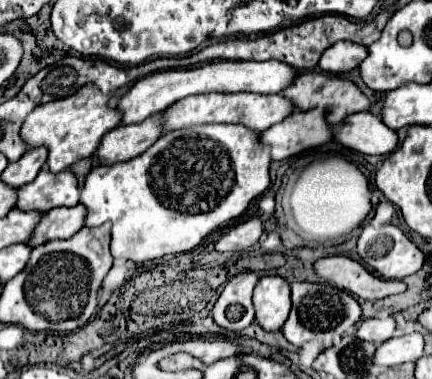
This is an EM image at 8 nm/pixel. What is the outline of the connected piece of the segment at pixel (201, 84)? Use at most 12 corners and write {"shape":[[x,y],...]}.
{"shape":[[208,62],[152,72],[120,98],[122,124],[208,92],[282,92],[282,62]]}

